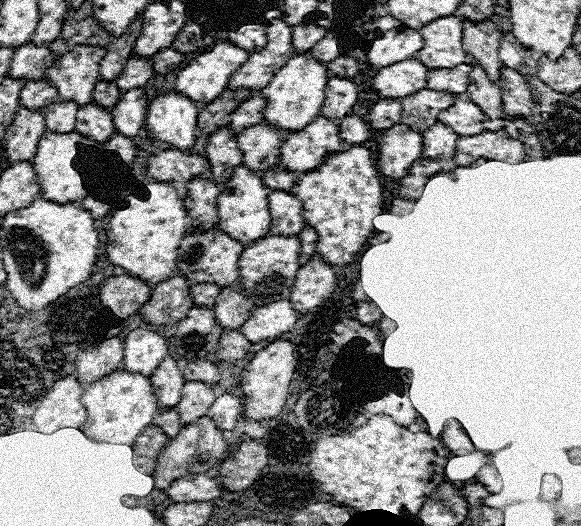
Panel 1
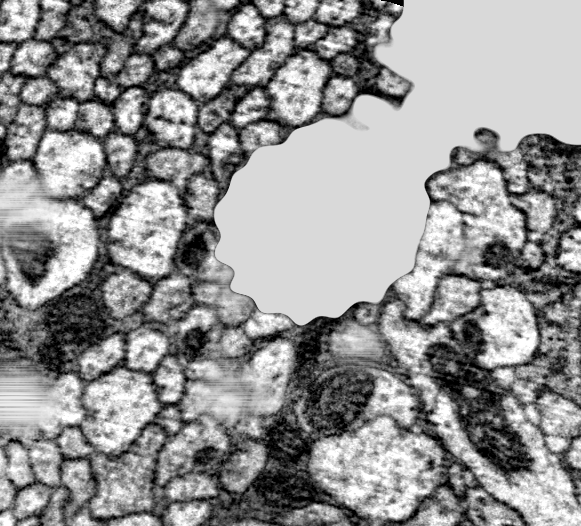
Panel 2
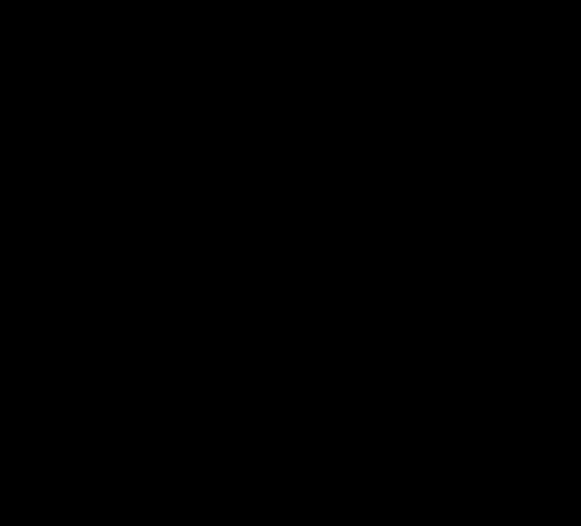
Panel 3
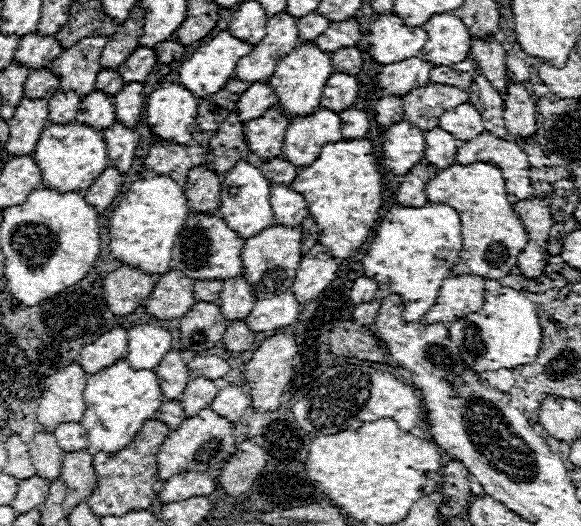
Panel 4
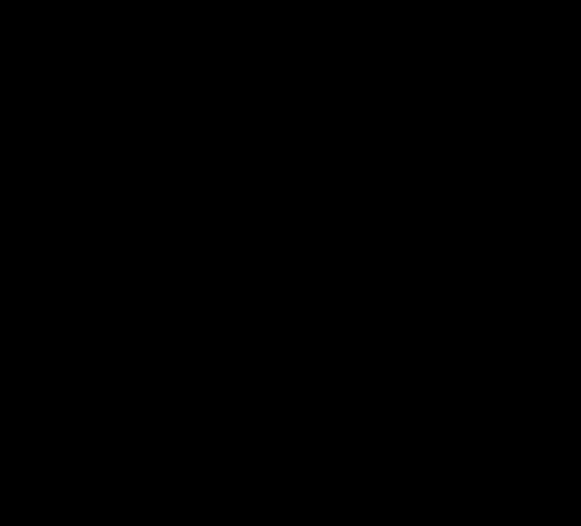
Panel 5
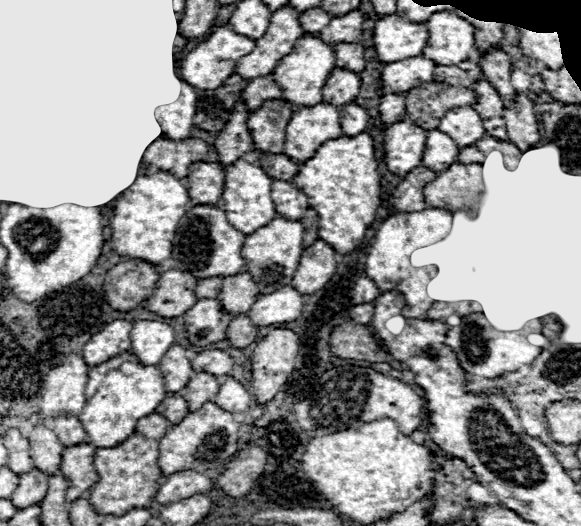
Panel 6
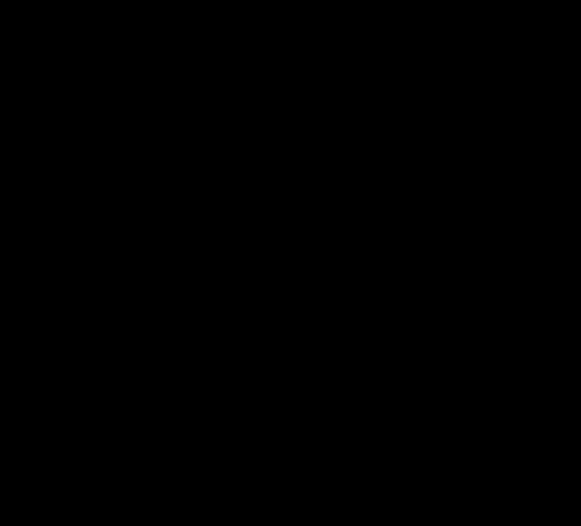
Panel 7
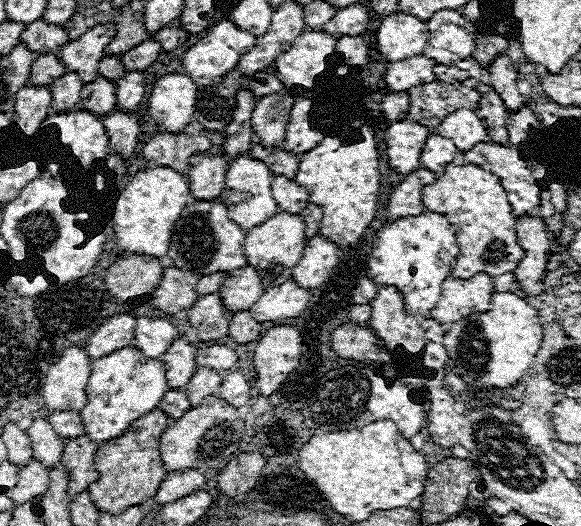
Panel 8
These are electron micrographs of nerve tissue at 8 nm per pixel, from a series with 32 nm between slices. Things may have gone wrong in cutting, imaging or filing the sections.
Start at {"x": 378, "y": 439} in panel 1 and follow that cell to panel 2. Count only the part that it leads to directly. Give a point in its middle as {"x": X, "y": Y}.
{"x": 381, "y": 472}

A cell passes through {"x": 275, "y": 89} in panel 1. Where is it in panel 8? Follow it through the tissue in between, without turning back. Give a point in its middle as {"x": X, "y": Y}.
{"x": 303, "y": 69}

